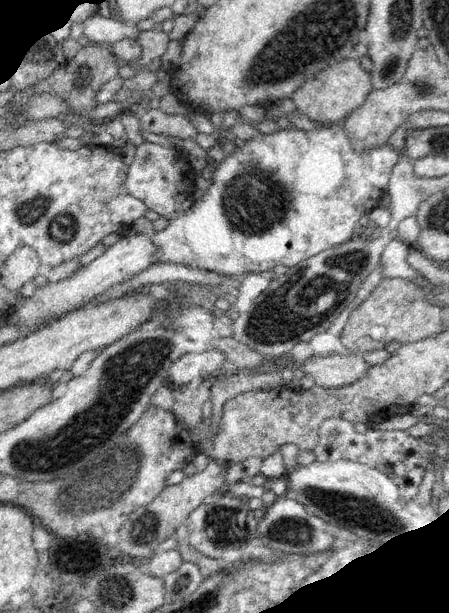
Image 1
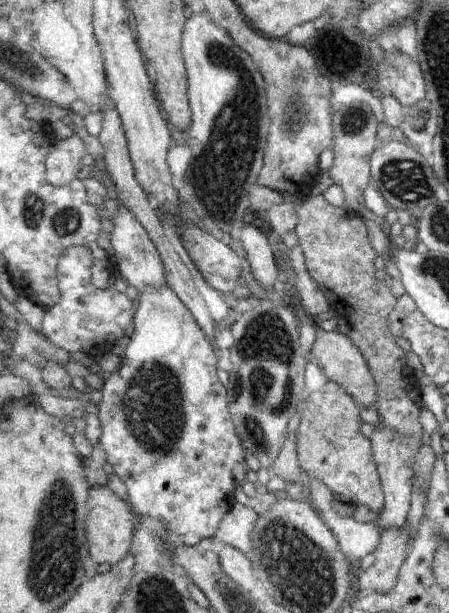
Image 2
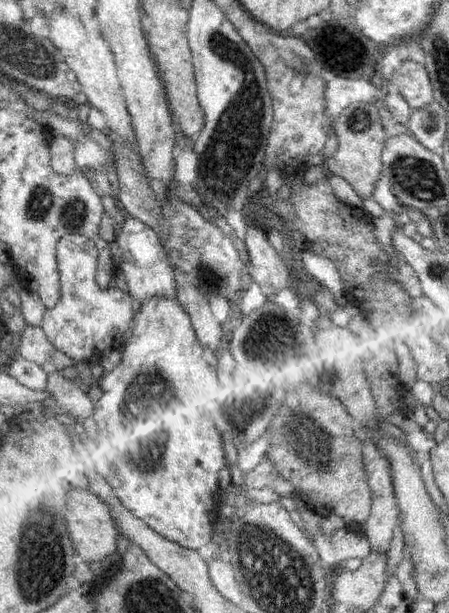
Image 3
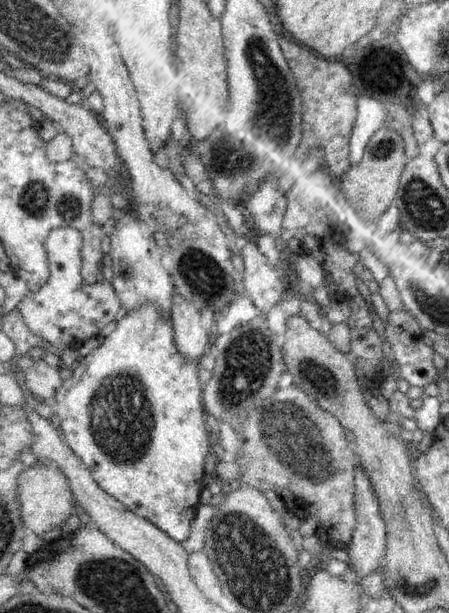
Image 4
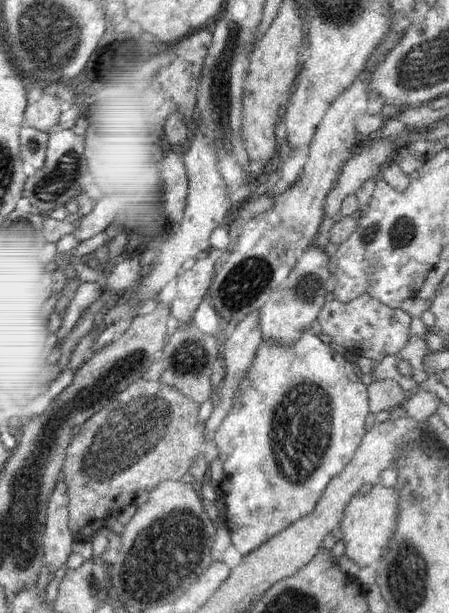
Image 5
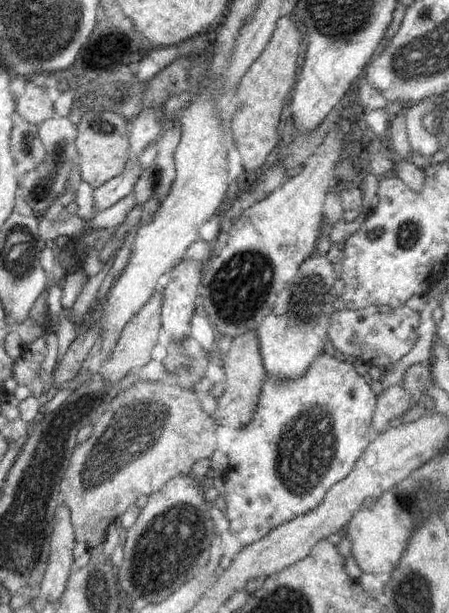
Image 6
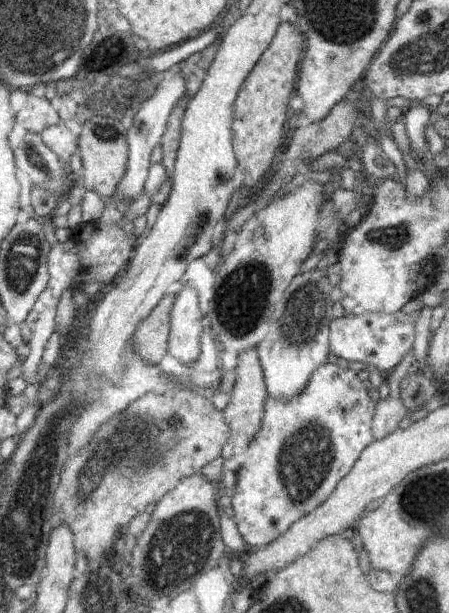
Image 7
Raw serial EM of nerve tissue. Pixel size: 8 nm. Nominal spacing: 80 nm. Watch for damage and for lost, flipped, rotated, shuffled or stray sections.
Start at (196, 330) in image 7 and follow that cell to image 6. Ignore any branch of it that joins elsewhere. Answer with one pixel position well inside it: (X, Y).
(180, 299)

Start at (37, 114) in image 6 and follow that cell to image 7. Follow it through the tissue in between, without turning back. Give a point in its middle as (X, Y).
(38, 115)

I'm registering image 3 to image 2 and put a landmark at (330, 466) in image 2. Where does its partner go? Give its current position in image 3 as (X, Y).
(315, 473)

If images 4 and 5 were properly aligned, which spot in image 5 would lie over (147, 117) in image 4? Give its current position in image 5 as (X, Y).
(309, 140)

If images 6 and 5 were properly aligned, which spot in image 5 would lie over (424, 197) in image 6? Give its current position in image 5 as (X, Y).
(416, 202)

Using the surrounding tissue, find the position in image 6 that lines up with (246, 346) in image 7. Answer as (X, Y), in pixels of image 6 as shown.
(245, 345)

